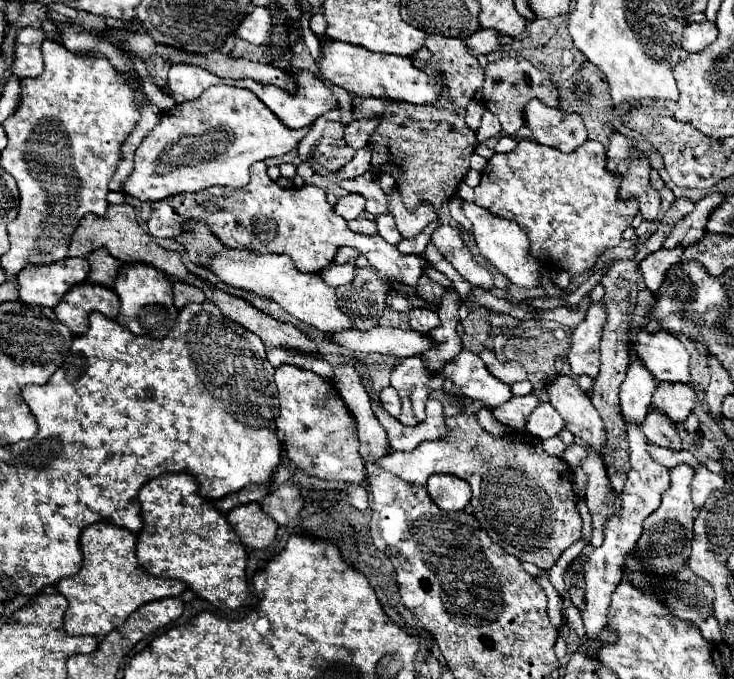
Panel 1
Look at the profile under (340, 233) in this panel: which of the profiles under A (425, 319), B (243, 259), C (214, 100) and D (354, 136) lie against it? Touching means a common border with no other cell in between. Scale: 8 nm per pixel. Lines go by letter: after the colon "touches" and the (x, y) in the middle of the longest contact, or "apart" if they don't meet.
A: apart
B: touches (275, 253)
C: touches (212, 186)
D: apart

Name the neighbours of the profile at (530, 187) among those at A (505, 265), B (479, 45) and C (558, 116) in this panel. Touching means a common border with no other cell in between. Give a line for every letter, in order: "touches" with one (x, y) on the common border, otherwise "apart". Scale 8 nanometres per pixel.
A: touches (518, 226)
B: apart
C: touches (558, 148)

